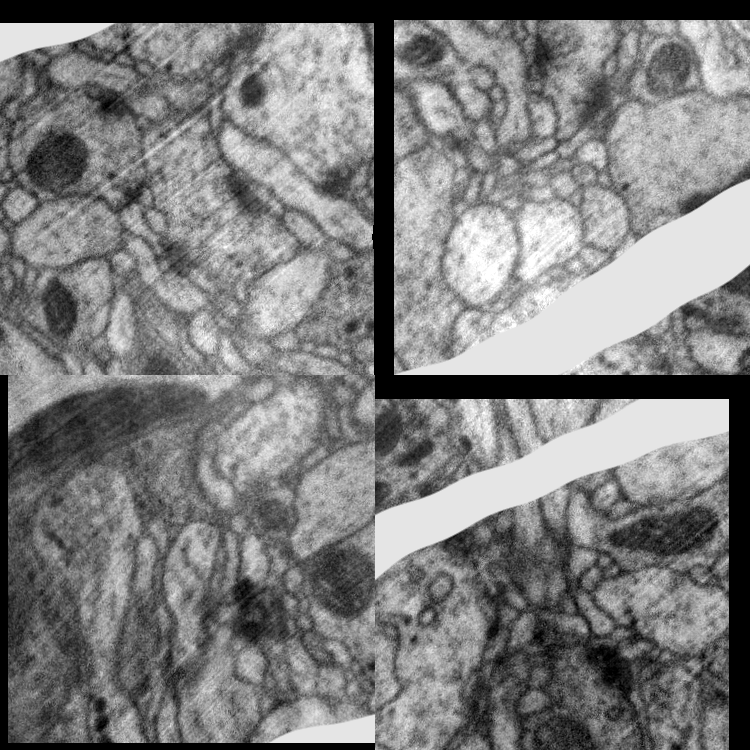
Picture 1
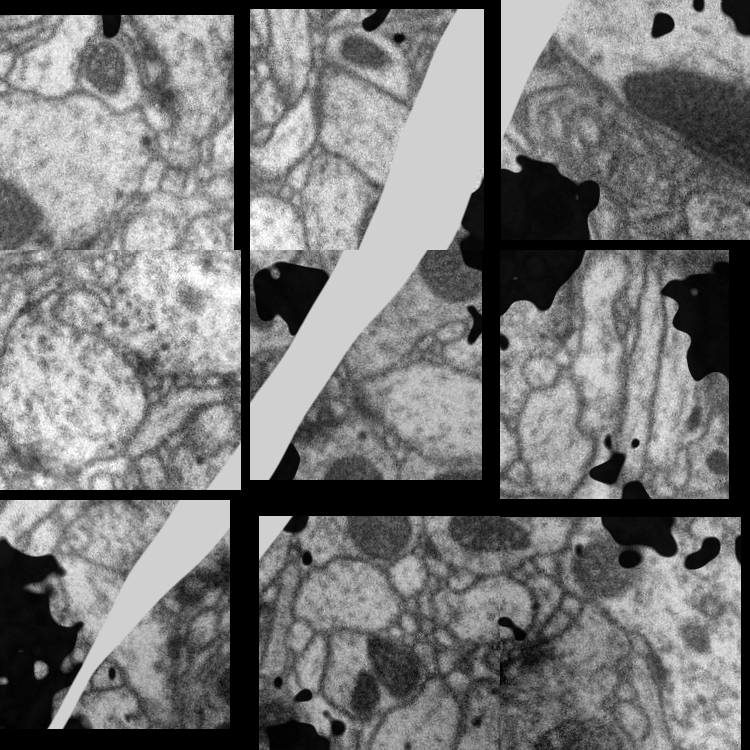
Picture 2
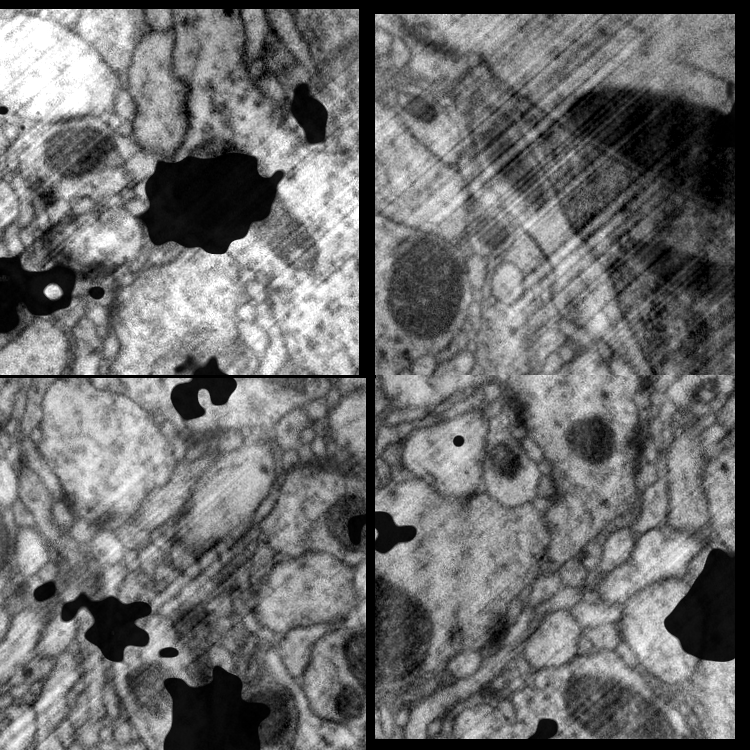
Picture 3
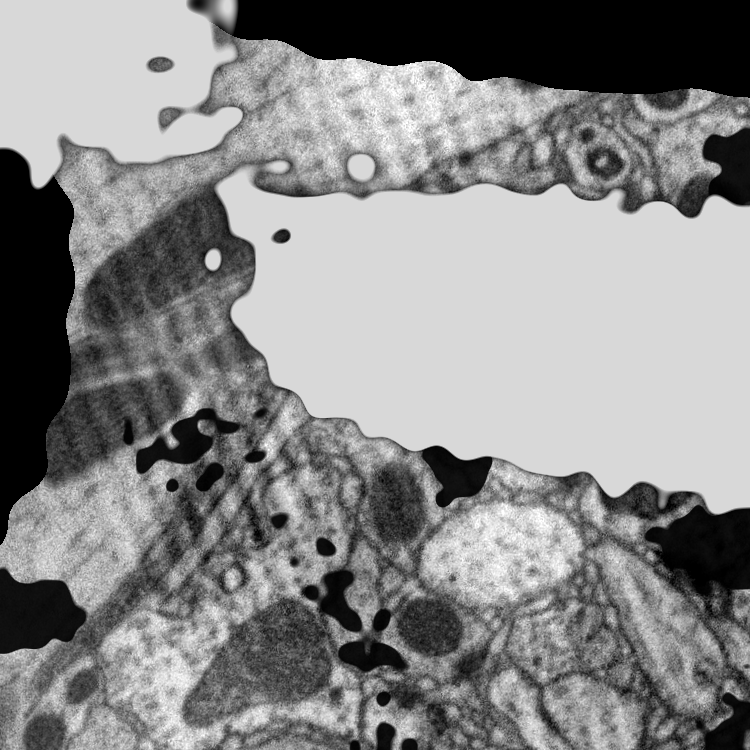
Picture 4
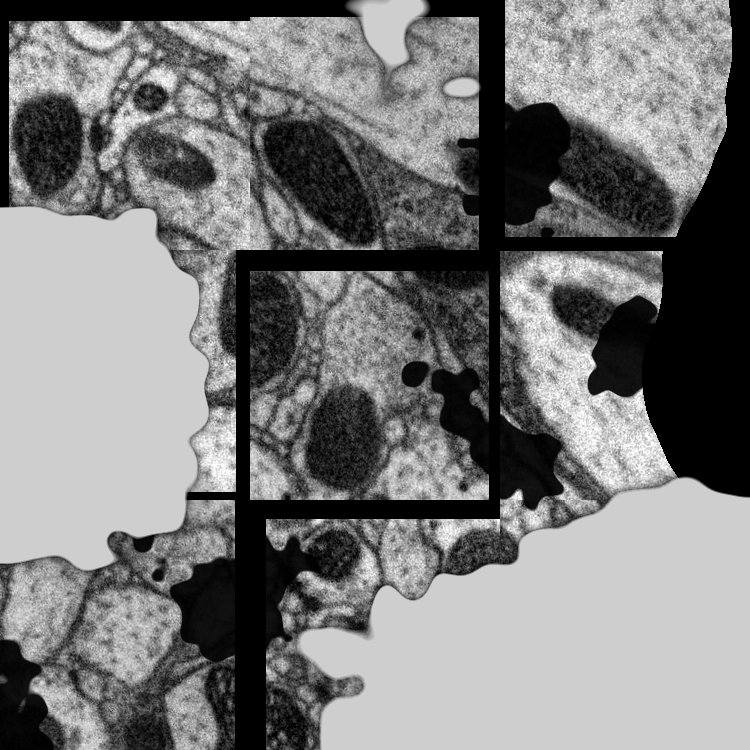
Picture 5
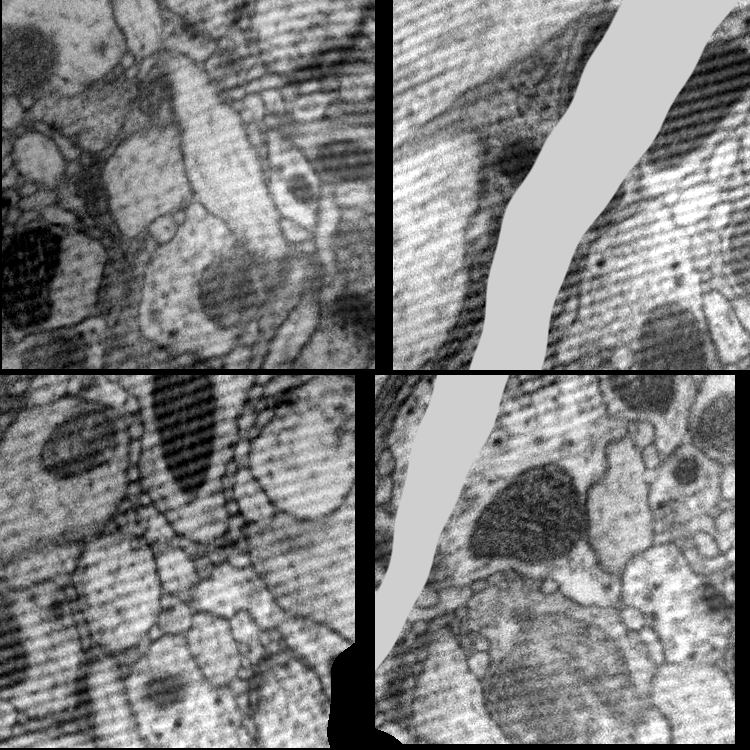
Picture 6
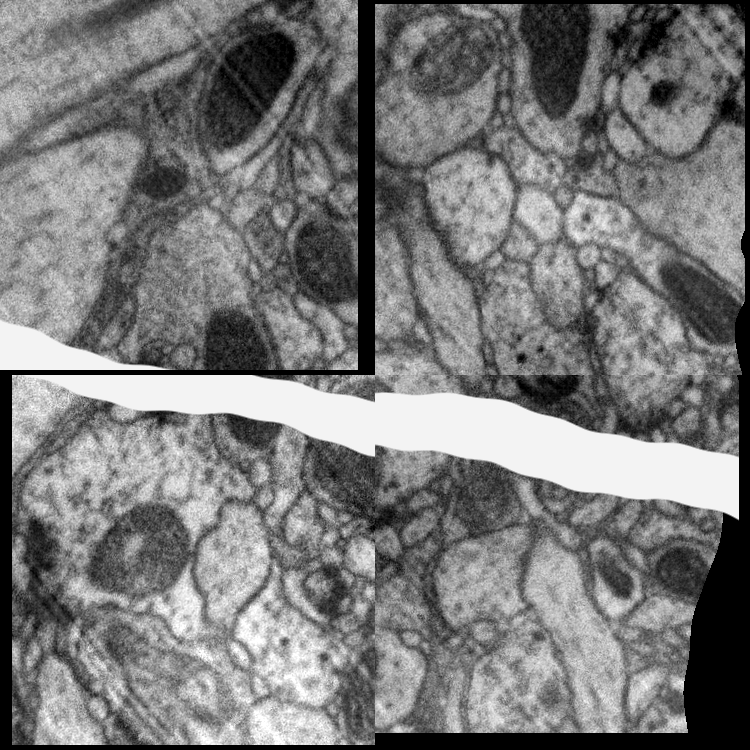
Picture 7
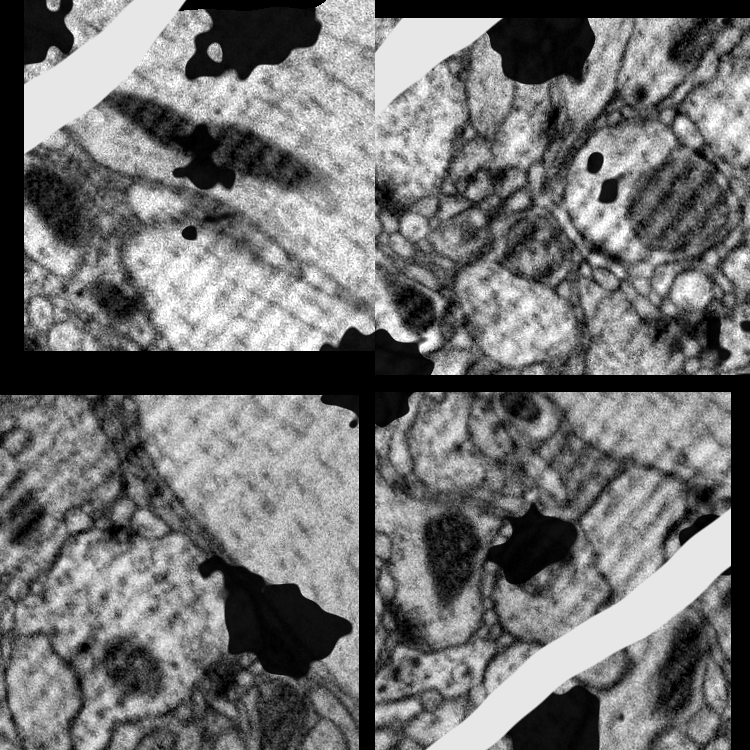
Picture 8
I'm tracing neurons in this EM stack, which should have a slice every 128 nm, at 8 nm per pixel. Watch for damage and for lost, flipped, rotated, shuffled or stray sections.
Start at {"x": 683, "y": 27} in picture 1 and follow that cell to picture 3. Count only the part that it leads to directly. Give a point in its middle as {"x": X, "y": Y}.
{"x": 450, "y": 458}

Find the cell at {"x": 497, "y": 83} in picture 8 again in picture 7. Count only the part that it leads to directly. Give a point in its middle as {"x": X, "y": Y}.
{"x": 556, "y": 277}

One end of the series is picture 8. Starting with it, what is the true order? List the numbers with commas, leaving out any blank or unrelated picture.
8, 7, 6, 5, 4, 3, 2, 1

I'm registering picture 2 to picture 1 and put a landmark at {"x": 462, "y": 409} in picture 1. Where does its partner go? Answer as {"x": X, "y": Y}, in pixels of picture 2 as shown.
{"x": 670, "y": 447}

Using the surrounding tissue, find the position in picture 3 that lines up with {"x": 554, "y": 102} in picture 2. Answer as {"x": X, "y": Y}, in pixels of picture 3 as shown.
{"x": 499, "y": 121}

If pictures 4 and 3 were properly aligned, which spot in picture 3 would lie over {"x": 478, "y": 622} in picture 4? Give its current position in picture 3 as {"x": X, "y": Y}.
{"x": 25, "y": 136}

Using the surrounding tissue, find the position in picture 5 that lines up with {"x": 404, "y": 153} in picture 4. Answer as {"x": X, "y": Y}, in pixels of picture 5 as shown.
{"x": 329, "y": 84}

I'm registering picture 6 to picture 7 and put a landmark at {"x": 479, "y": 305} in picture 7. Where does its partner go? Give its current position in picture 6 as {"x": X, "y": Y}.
{"x": 137, "y": 681}

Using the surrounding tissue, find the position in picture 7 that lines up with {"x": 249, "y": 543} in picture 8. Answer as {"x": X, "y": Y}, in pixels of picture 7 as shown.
{"x": 30, "y": 419}

